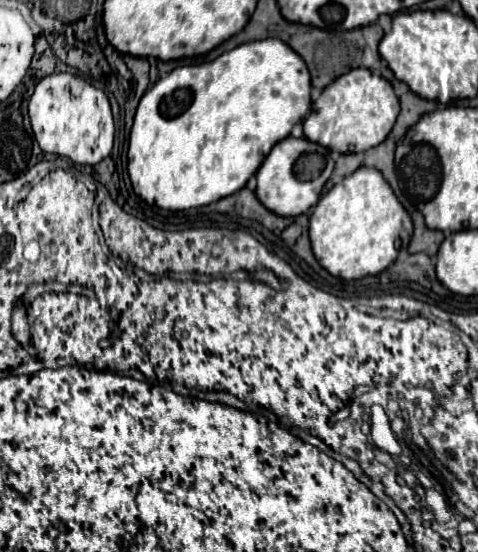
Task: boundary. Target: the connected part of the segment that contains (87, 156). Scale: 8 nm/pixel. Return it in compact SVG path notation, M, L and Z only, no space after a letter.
M57 73L43 77L29 101L29 117L35 139L45 153L69 157L75 163L97 165L113 147L115 125L105 93L77 75Z

